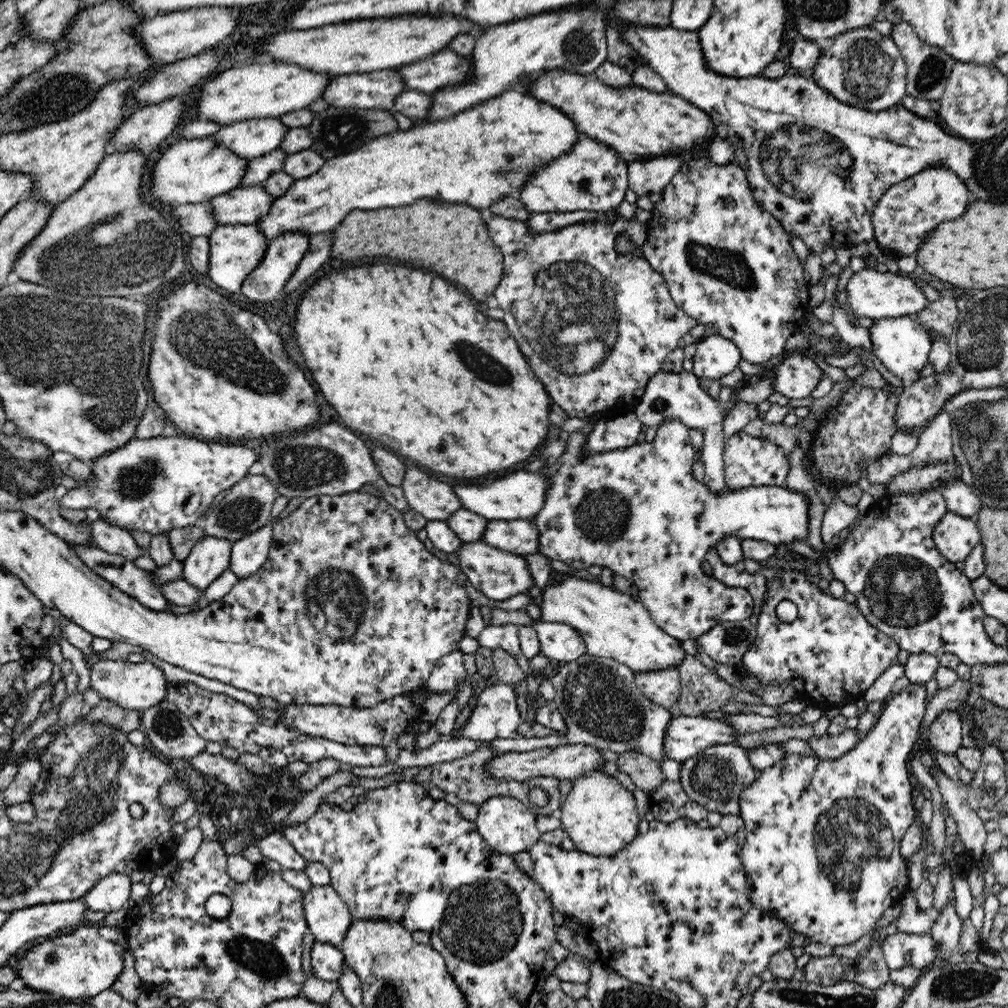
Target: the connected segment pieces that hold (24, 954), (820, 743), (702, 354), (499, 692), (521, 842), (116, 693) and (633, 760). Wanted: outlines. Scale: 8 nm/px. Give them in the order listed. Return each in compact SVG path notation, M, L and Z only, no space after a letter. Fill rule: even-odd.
M85 923L82 927L64 932L54 939L31 944L16 954L10 965L18 975L18 986L78 1002L85 1002L102 990L110 989L124 969L123 948L100 936L98 929L99 925Z
M845 729L842 733L829 736L828 733L820 738L812 736L808 743L815 755L820 759L838 759L853 750L859 742L856 730Z
M718 333L696 340L692 372L698 378L720 379L730 374L741 358L738 345Z
M500 681L486 687L471 713L457 739L470 738L488 743L498 738L509 739L517 735L522 720L514 686Z
M492 796L486 802L482 802L478 809L479 811L475 813L473 822L494 853L504 853L509 856L529 850L541 838L541 833L536 825L535 814L517 798Z
M99 660L90 667L91 688L97 691L102 699L112 700L123 710L146 711L167 698L170 684L164 672L152 662L132 663L127 660Z
M640 752L620 754L616 764L618 770L628 774L634 784L645 793L654 792L665 780L659 763Z

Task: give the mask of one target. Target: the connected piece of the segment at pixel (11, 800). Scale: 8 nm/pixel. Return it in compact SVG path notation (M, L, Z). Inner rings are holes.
M25 757L18 763L18 770L12 784L4 790L4 807L11 804L29 802L34 785L41 774L41 763L38 758Z

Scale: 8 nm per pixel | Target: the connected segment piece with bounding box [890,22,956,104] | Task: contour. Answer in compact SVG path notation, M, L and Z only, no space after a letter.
M906 22L893 24L890 37L900 49L907 66L907 94L916 98L931 100L936 104L944 94L947 79L956 60L944 49L926 44L923 40L920 40L912 25Z

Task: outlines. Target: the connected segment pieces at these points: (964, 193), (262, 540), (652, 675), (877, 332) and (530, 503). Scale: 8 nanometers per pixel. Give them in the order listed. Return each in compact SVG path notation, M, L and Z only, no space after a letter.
M934 164L898 184L892 184L879 198L872 210L874 237L880 248L894 259L898 254L916 255L924 238L928 237L944 220L962 216L968 208L968 190L962 179L950 168Z
M266 524L256 532L233 541L229 570L239 579L254 574L267 559L273 539L273 525Z
M664 668L662 671L635 674L635 686L652 703L672 710L681 694L678 668Z
M906 315L898 318L884 318L882 320L873 320L873 326L869 328L872 338L872 350L874 354L880 358L882 364L896 376L902 380L903 387L914 384L916 380L920 380L920 372L928 363L928 354L931 348L931 336L927 333L916 317Z
M516 471L513 474L504 476L503 478L494 480L492 484L456 484L452 486L456 497L462 501L462 508L468 509L480 516L484 516L490 520L518 520L518 519L530 519L532 516L536 516L540 512L540 508L544 506L544 500L546 500L546 492L550 488L548 483L549 478L539 474L539 472L526 472Z

